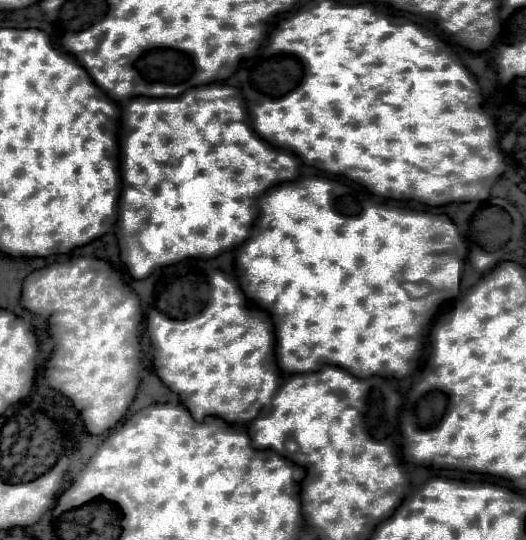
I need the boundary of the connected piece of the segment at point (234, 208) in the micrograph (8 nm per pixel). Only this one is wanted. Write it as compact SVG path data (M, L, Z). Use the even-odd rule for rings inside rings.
M222 85L192 87L192 91L186 91L184 95L176 97L176 99L144 99L144 97L132 99L124 109L124 121L122 121L122 129L120 129L120 145L122 145L122 183L124 183L122 205L120 205L120 223L118 223L120 257L126 263L128 273L134 279L144 279L156 267L180 263L180 259L198 257L198 255L216 257L222 251L228 251L228 249L244 243L252 231L252 223L256 223L256 215L260 215L258 199L268 191L268 187L278 185L282 181L296 179L296 169L298 169L298 159L294 159L292 153L286 153L286 151L280 151L278 147L268 145L264 139L260 139L254 133L238 89L234 89L234 87L226 89Z

